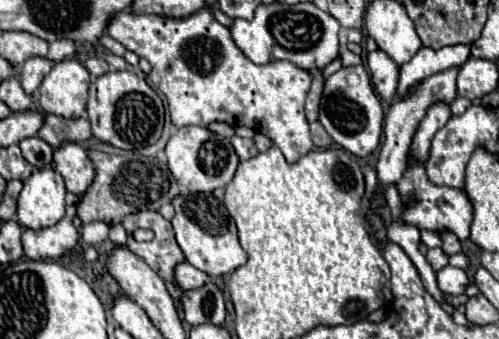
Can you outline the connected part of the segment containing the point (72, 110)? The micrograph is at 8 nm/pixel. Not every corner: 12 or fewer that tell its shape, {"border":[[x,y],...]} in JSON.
{"border":[[78,60],[58,62],[38,88],[38,104],[80,118],[90,74]]}

